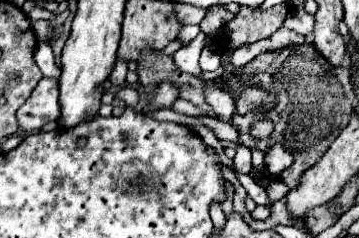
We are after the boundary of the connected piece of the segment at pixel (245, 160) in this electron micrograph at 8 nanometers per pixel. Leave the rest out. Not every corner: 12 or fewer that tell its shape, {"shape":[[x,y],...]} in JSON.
{"shape":[[220,140],[223,147],[236,150],[236,170],[249,174],[252,169],[251,151],[244,145]]}

